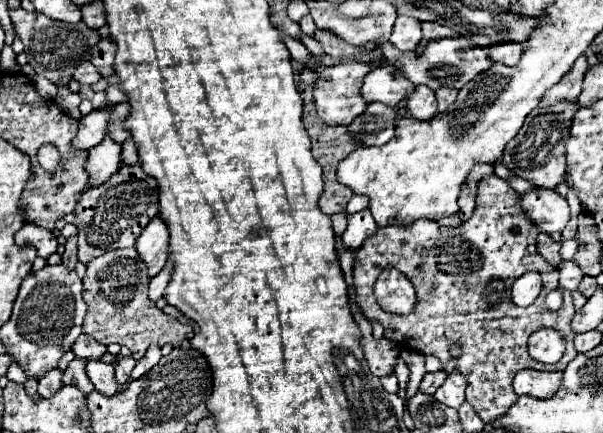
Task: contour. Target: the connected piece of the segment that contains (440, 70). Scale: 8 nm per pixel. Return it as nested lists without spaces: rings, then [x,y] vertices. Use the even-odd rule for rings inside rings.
[[[458,37],[458,39],[440,39],[440,41],[430,41],[424,49],[424,53],[398,53],[394,45],[384,43],[378,47],[378,51],[386,53],[388,57],[394,57],[390,61],[392,67],[402,71],[414,85],[428,85],[430,89],[438,91],[440,87],[452,87],[452,89],[462,89],[466,83],[470,83],[478,73],[490,69],[492,61],[488,57],[486,47],[474,47],[466,45],[468,37]]]

